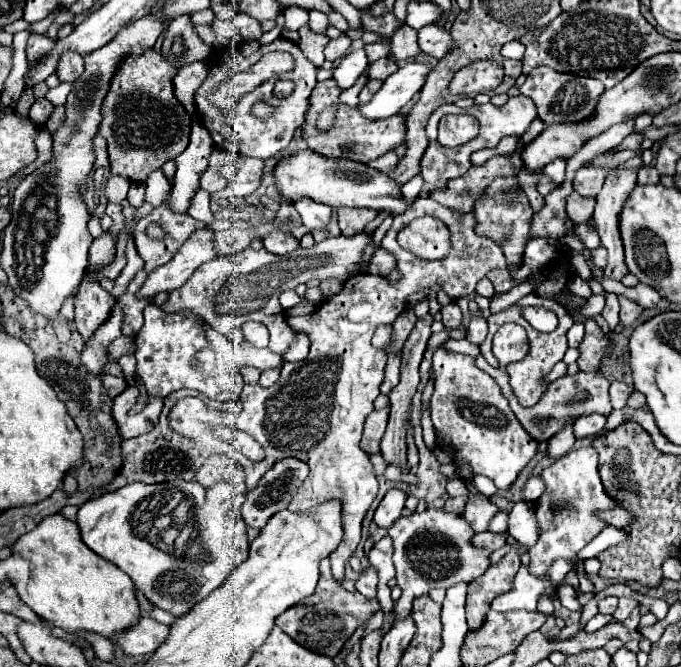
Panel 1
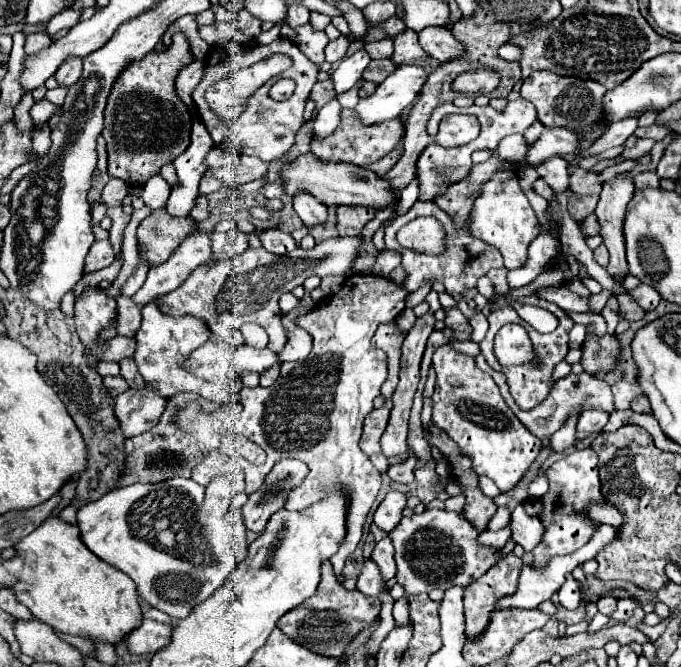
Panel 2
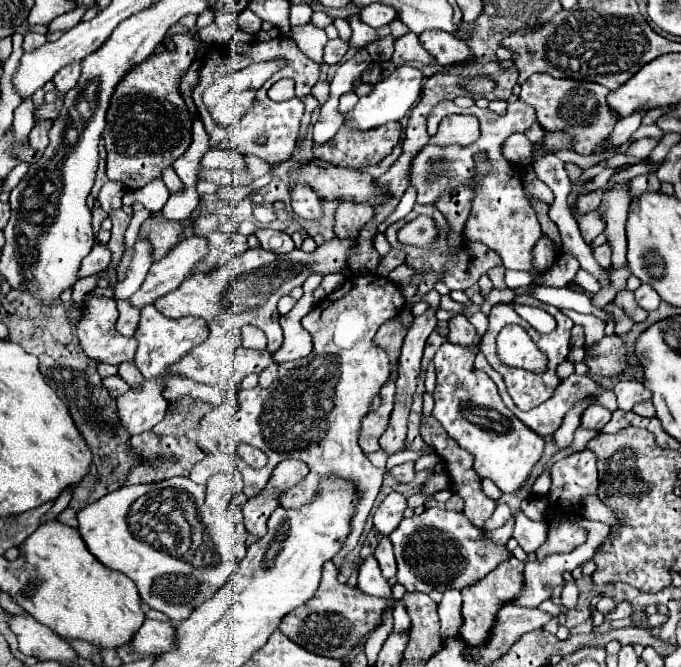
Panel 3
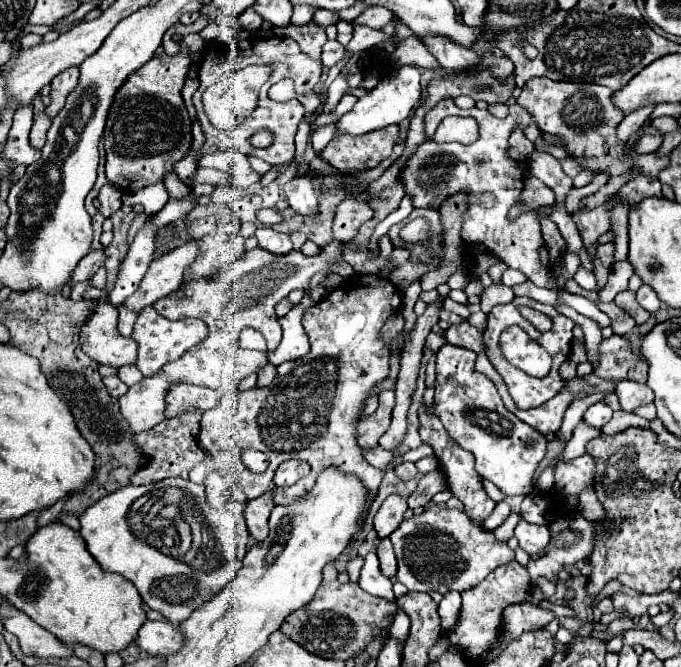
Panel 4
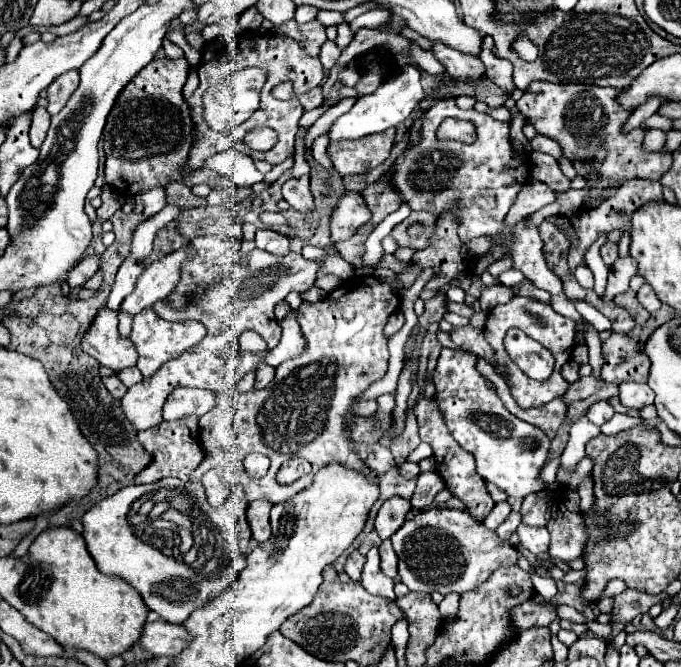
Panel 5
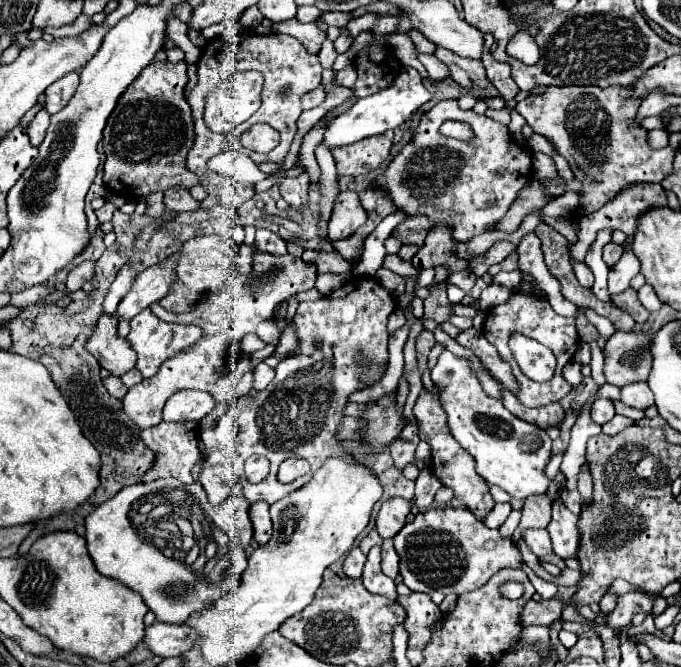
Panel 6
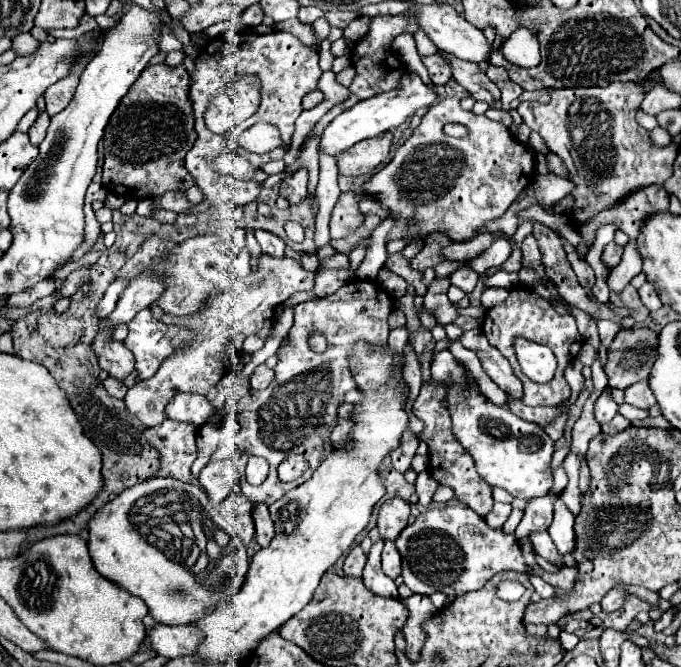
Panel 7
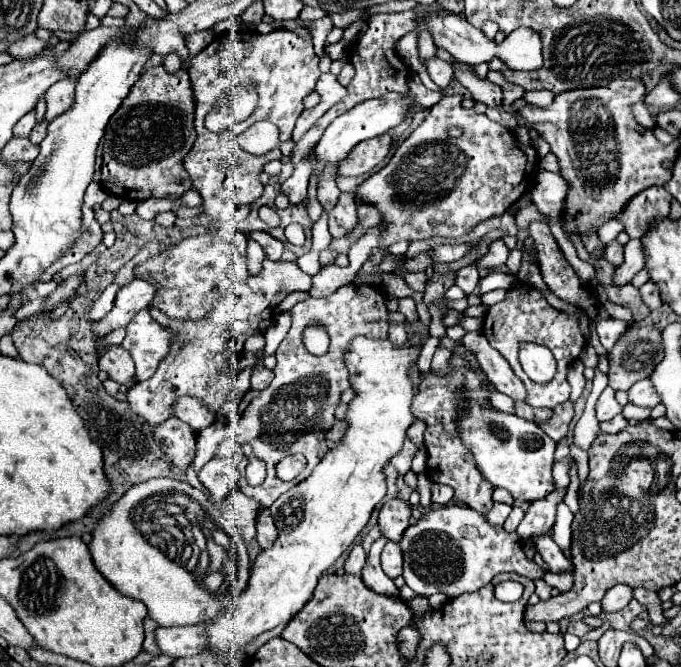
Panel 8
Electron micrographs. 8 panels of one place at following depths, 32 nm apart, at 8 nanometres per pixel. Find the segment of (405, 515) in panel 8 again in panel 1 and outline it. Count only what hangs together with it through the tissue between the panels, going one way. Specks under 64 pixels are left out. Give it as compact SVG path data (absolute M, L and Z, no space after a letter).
M388 490L388 494L374 512L374 522L380 528L390 528L400 518L404 502L406 502L406 494L402 490Z

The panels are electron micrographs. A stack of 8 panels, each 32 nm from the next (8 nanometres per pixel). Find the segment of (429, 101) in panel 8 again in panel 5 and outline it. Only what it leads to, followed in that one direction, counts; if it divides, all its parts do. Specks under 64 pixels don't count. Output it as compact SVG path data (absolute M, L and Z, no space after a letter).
M405 65L394 76L390 76L390 80L386 84L382 84L382 88L378 88L378 92L358 98L356 104L352 106L352 110L342 114L330 126L330 130L328 130L330 144L342 142L342 140L358 140L358 138L364 138L370 134L384 132L386 128L398 128L406 118L410 118L410 114L420 106L420 102L426 100L426 92L420 82L420 71L413 65Z

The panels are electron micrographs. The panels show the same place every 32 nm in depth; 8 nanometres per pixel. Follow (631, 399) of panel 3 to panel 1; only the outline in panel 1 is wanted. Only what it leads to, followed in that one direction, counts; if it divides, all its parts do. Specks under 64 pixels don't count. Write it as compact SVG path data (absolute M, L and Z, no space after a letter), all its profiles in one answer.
M612 382L610 384L610 400L612 400L612 406L614 408L626 408L626 400L630 398L630 394L634 392L636 388L626 384L626 382Z

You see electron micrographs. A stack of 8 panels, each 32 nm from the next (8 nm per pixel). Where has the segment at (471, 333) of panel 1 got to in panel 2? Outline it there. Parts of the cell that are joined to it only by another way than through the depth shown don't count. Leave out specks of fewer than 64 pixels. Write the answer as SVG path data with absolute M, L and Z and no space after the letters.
M478 312L478 314L474 314L472 318L470 318L470 324L472 324L472 340L474 342L482 342L484 340L484 336L486 336L486 330L488 330L488 320L486 320L486 316L482 314L482 312Z

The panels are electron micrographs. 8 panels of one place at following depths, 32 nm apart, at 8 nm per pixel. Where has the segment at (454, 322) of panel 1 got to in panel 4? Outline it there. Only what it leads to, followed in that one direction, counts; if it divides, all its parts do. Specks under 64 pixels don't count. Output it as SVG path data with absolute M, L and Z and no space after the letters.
M462 322L458 326L450 326L450 330L446 332L446 338L448 338L450 344L468 348L468 350L472 350L476 354L486 352L486 346L484 346L480 330L474 328L474 326L470 326L468 322Z

